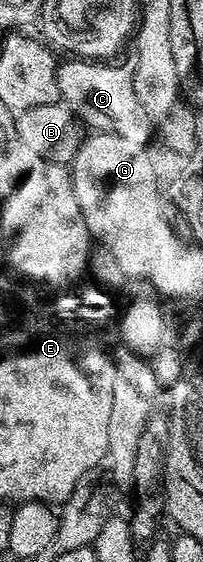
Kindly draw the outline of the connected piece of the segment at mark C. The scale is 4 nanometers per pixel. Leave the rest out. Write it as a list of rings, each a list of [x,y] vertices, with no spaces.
[[[77,59],[78,61],[65,61],[63,60],[58,67],[58,86],[60,87],[60,101],[61,104],[66,105],[68,108],[74,112],[75,117],[78,118],[79,122],[83,126],[89,127],[94,131],[101,131],[103,133],[115,133],[116,135],[124,135],[124,139],[136,139],[136,143],[141,145],[146,145],[149,142],[149,137],[151,133],[152,137],[152,122],[148,111],[144,111],[144,107],[138,101],[138,96],[136,95],[136,87],[134,86],[134,66],[133,64],[127,63],[127,65],[106,65],[110,63],[103,63],[98,59]]]

